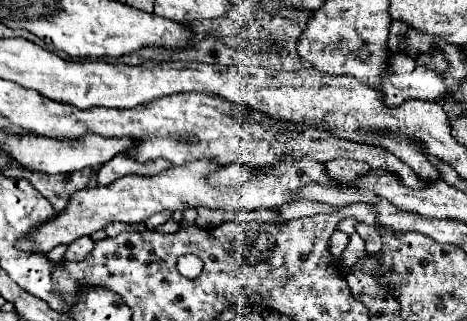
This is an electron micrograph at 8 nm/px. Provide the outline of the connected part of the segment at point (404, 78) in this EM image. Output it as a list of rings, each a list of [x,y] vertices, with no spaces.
[[[393,54],[393,78],[385,82],[381,92],[389,106],[401,106],[411,98],[435,102],[449,96],[445,78],[407,54]]]

